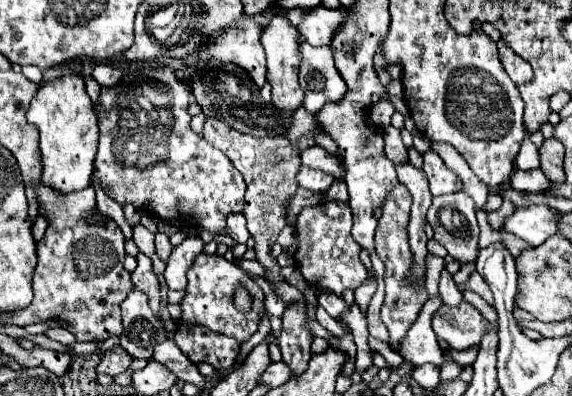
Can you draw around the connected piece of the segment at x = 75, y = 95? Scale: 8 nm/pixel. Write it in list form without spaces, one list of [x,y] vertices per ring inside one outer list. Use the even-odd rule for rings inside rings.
[[[67,75],[43,83],[31,101],[31,107],[27,111],[27,121],[39,129],[39,137],[41,137],[39,147],[41,147],[41,163],[43,163],[41,179],[45,181],[45,185],[61,193],[85,189],[93,177],[99,127],[97,127],[97,111],[93,109],[93,101],[85,91],[83,77]]]

